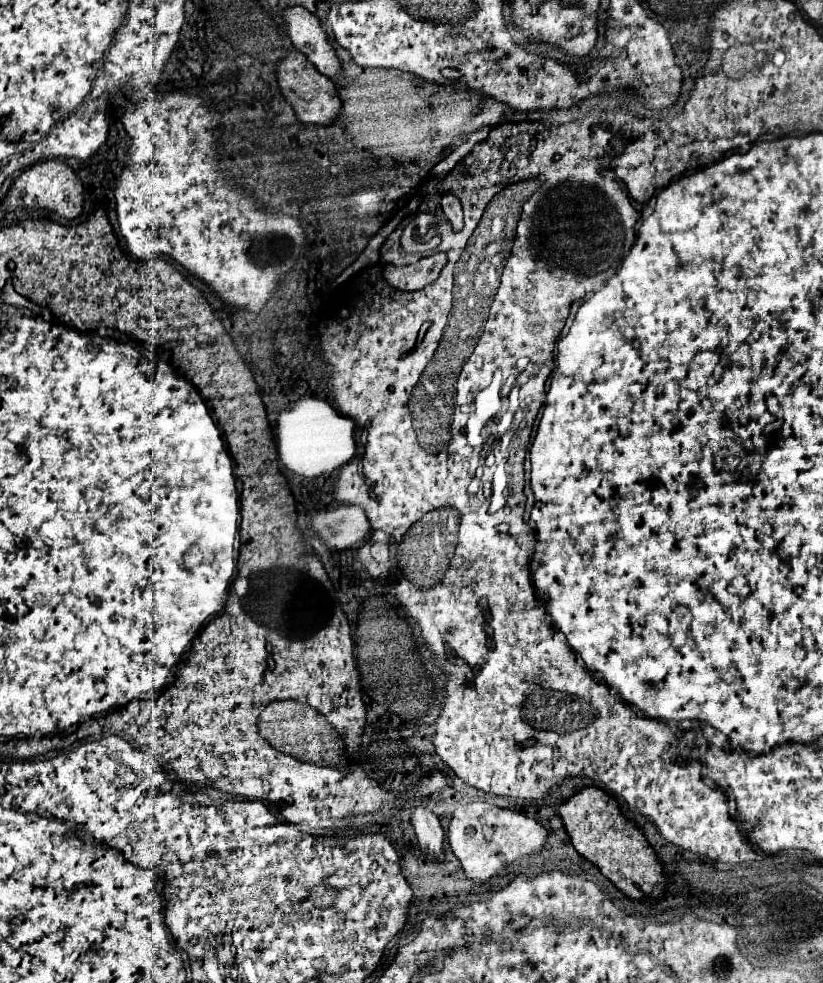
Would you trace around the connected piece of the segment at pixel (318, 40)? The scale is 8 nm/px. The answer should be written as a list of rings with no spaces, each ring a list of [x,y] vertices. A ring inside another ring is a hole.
[[[302,6],[286,8],[284,20],[294,48],[302,52],[324,76],[336,78],[342,70],[342,64],[336,56],[336,50],[328,42],[328,34],[322,28],[320,20]]]

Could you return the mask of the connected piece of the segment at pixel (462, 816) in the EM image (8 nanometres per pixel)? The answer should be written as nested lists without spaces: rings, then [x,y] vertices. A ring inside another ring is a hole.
[[[486,802],[460,804],[448,824],[450,848],[460,860],[464,874],[476,884],[486,884],[494,876],[498,876],[508,864],[524,856],[538,854],[544,848],[546,840],[548,840],[548,832],[536,820],[514,810],[490,806]],[[490,826],[494,828],[492,832],[490,832]]]

